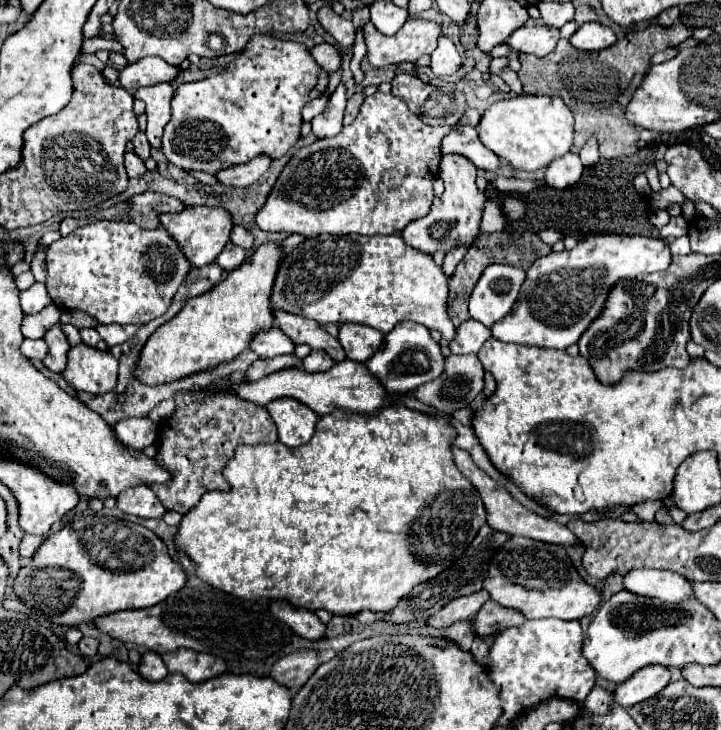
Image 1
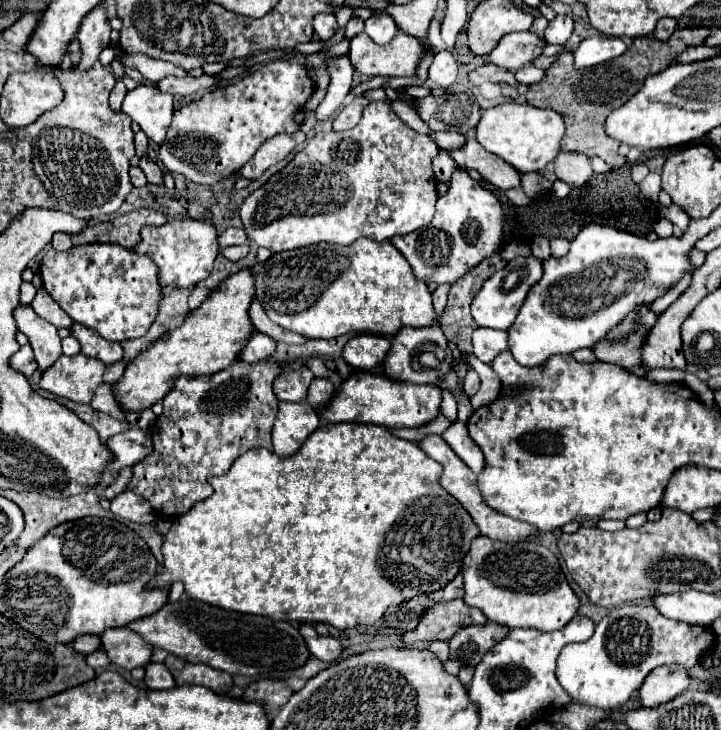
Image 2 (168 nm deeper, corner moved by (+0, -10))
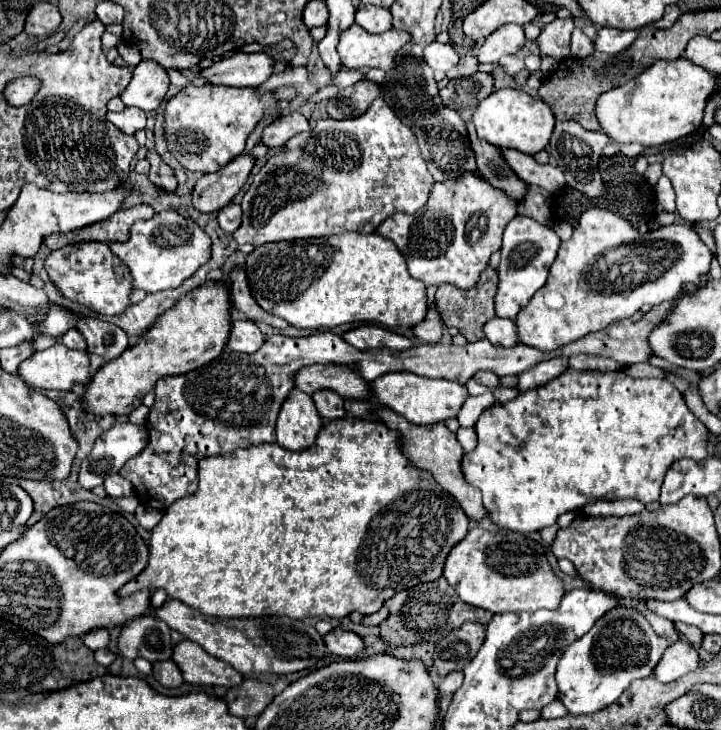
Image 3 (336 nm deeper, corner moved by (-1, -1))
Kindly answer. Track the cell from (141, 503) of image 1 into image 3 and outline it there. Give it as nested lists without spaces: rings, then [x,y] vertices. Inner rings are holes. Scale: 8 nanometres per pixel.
[[[112,475],[112,477],[108,477],[108,479],[104,481],[104,489],[106,489],[106,493],[112,495],[112,497],[128,497],[128,495],[134,493],[132,483],[128,483],[122,475]]]

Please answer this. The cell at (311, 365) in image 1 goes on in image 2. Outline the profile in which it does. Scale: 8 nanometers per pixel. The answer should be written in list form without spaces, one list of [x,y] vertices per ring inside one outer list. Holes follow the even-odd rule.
[[[313,378],[311,386],[309,386],[309,394],[307,394],[307,402],[313,408],[319,408],[323,404],[327,404],[327,400],[333,396],[335,386],[329,378]]]

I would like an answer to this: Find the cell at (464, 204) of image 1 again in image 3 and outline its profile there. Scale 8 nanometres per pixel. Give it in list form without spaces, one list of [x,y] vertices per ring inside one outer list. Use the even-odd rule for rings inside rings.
[[[464,173],[458,179],[450,179],[444,183],[434,183],[428,203],[418,213],[394,213],[386,217],[378,227],[376,233],[382,237],[388,237],[394,241],[398,251],[404,255],[408,263],[408,271],[414,279],[420,279],[426,287],[430,285],[442,285],[450,283],[462,291],[468,291],[476,287],[480,273],[488,267],[490,255],[500,249],[504,227],[510,219],[514,219],[518,213],[518,203],[510,201],[510,197],[504,197],[498,189],[488,185],[480,175],[476,173]]]

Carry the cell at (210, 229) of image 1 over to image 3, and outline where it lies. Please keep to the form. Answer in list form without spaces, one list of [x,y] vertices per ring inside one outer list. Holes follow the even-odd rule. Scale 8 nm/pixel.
[[[164,211],[156,213],[152,219],[146,221],[136,221],[130,227],[130,239],[124,243],[110,243],[110,251],[130,269],[132,273],[132,287],[134,289],[144,289],[148,293],[156,291],[166,291],[166,289],[176,289],[184,279],[192,277],[198,267],[202,267],[208,257],[210,257],[210,237],[192,221],[176,211]]]

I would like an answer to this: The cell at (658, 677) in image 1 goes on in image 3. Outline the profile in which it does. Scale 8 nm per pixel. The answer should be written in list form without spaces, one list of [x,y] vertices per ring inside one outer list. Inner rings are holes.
[[[678,641],[670,645],[670,649],[660,659],[660,665],[656,665],[656,677],[662,683],[670,683],[690,671],[696,671],[698,667],[700,667],[698,651],[688,641]]]

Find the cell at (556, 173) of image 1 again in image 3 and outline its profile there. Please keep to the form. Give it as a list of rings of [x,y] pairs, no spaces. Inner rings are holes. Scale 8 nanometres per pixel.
[[[502,149],[508,165],[516,171],[516,175],[528,185],[540,185],[546,191],[560,191],[566,181],[564,173],[556,165],[542,165],[532,155],[524,155],[516,149]]]

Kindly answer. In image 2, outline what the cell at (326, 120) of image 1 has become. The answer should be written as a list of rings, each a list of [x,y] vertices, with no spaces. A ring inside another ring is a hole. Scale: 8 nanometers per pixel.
[[[341,56],[337,60],[331,60],[329,62],[329,74],[331,74],[331,84],[327,88],[327,96],[319,104],[319,108],[315,110],[317,122],[329,120],[341,108],[345,96],[351,92],[353,66],[349,62],[349,56]]]

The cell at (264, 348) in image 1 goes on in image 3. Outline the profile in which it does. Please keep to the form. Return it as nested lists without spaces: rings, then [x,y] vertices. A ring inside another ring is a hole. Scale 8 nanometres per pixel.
[[[232,321],[230,337],[226,343],[230,351],[254,353],[262,343],[264,343],[264,335],[252,321]]]

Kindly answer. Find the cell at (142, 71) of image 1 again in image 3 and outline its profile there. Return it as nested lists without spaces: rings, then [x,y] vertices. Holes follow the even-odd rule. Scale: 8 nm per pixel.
[[[236,51],[228,59],[216,61],[202,71],[202,77],[214,85],[230,87],[258,87],[274,73],[276,59],[268,53],[242,53]]]

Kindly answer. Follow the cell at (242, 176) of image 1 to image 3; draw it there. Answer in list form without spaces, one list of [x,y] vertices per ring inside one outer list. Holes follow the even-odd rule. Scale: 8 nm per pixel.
[[[288,113],[288,115],[280,115],[278,119],[274,119],[262,133],[262,141],[270,147],[270,149],[280,149],[286,145],[288,139],[292,139],[296,133],[302,131],[310,131],[310,121],[300,115],[300,113]]]

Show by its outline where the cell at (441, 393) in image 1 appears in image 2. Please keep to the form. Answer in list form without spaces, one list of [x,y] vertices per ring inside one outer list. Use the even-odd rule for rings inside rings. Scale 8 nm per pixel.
[[[467,370],[467,376],[465,376],[465,392],[469,396],[473,396],[475,392],[479,390],[479,376],[477,376],[477,372],[475,370]]]

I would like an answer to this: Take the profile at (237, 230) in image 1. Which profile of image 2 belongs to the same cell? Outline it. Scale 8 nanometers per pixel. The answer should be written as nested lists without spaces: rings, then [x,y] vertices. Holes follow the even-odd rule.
[[[227,228],[223,234],[219,234],[219,244],[221,244],[221,248],[247,244],[247,236],[245,236],[245,232],[239,230],[239,228]]]

